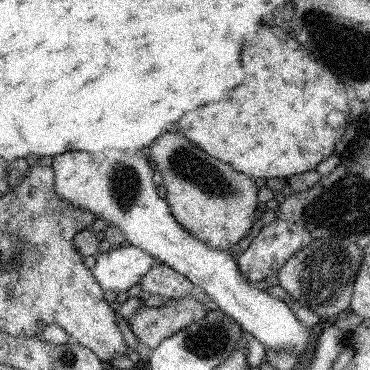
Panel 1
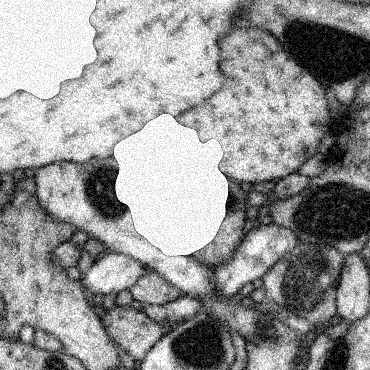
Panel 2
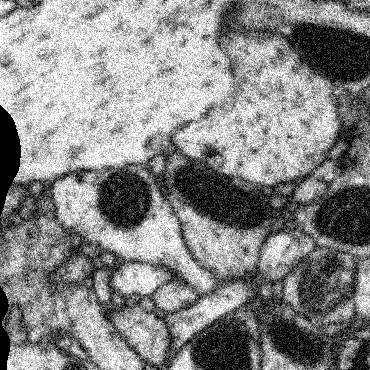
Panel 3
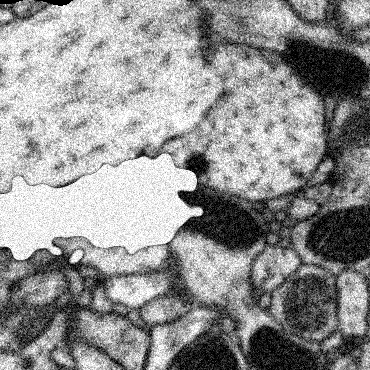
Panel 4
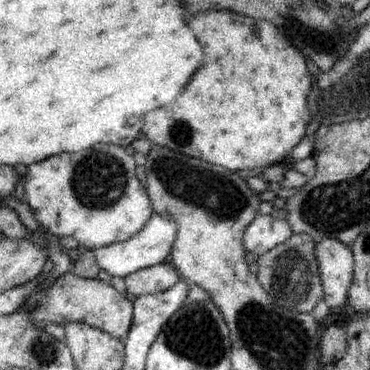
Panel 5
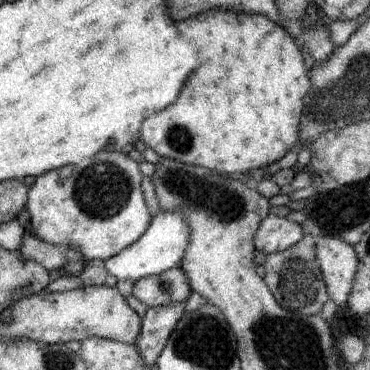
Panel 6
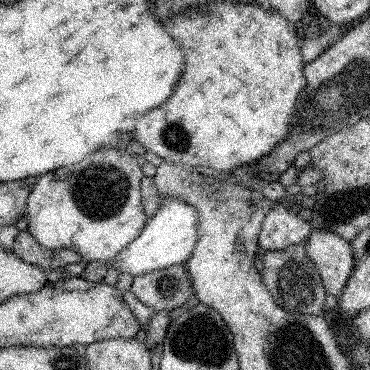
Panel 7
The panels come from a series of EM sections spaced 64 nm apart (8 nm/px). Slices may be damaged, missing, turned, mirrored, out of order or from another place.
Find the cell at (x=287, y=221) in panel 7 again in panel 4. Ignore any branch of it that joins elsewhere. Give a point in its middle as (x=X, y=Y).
(x=274, y=265)

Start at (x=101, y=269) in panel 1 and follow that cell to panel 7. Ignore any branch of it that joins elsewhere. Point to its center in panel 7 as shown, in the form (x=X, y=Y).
(x=170, y=239)

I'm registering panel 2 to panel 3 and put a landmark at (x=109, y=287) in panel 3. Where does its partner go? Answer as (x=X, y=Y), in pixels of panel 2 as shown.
(x=89, y=279)

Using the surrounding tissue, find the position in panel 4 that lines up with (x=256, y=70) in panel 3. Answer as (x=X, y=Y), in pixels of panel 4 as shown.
(x=250, y=87)

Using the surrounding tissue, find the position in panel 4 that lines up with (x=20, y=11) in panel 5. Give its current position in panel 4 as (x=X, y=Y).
(x=30, y=43)

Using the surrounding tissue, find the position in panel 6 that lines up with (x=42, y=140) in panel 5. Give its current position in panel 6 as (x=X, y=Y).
(x=45, y=151)

